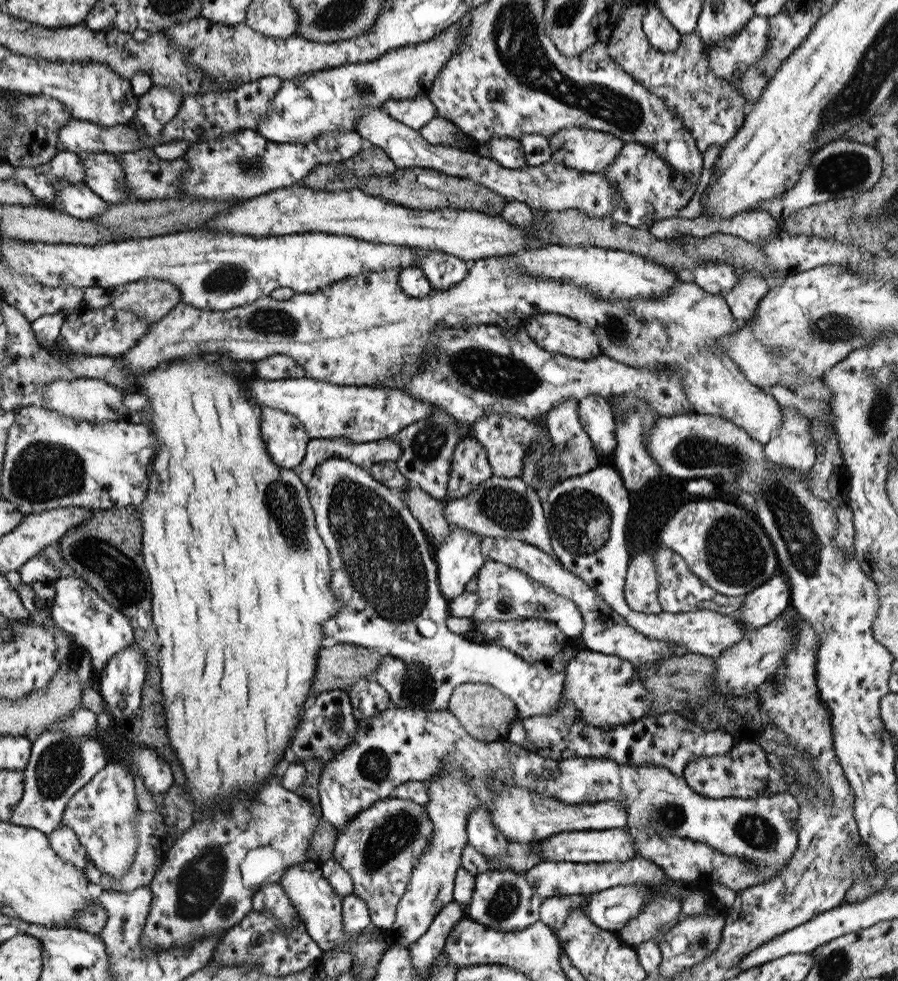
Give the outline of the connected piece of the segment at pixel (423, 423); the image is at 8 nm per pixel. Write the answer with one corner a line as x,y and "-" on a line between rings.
429,413
425,418
402,428
391,439
398,444
400,455
394,462
397,470
433,498
446,500
446,484
449,478
450,459
454,446
459,442
456,424
443,413

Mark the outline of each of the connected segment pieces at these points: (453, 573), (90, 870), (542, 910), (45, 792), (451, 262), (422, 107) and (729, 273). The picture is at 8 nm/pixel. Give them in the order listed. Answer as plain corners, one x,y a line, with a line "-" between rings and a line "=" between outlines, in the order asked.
451,526
443,542
434,548
434,561
439,570
438,586
447,601
464,593
467,582
483,565
480,540
478,534
=
173,783
164,793
148,791
148,794
155,802
155,809
152,812
136,810
134,830
136,830
137,850
135,850
134,861
130,864
129,870
120,879
114,879
111,875
102,873
89,859
85,859
84,876
88,882
99,884
102,889
111,889
118,893
131,893
139,886
146,886
175,839
192,825
194,806
190,798
183,794
181,786
=
563,895
543,899
538,908
538,920
546,924
554,932
569,916
572,908
581,908
588,903
588,895
=
41,733
32,741
28,763
23,767
24,776
23,794
18,803
13,807
8,822
25,828
34,828
48,834
55,827
60,825
60,816
66,808
66,802
90,782
90,778
101,770
109,757
106,754
106,748
102,742
93,735
73,736
65,733
=
411,248
433,293
441,293
463,280
470,263
438,250
=
425,95
415,96
411,100
383,102
382,109
396,121
401,121
404,126
417,131
437,116
433,104
=
700,264
692,270
693,282
709,294
719,294
724,297
735,286
738,274
735,268
727,264

